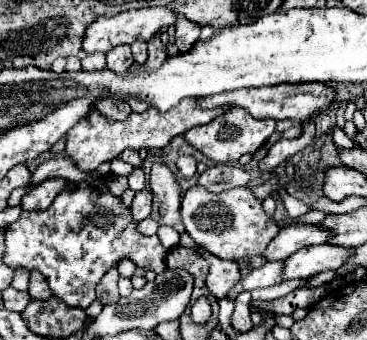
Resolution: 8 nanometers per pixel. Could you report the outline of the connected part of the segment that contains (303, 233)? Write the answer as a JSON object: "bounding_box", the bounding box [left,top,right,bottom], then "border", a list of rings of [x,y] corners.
{"bounding_box":[264,225,332,261],"border":[[[292,225],[292,227],[282,227],[282,233],[270,241],[266,247],[264,259],[266,261],[284,261],[290,257],[294,251],[318,243],[330,241],[332,233],[324,229],[322,225]]]}

